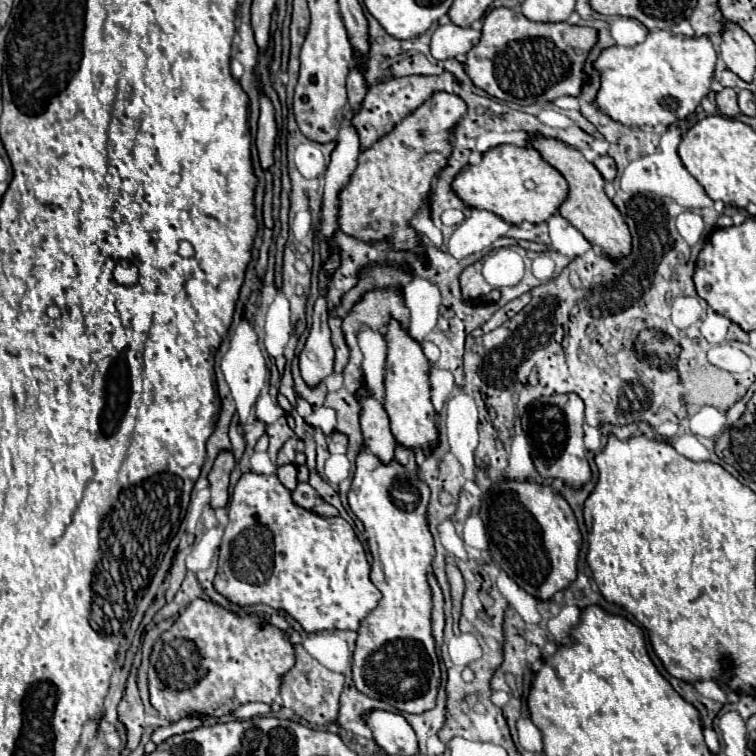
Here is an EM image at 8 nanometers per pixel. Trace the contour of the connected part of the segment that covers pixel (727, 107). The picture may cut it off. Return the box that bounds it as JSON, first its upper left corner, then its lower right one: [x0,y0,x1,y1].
[717,88,741,118]

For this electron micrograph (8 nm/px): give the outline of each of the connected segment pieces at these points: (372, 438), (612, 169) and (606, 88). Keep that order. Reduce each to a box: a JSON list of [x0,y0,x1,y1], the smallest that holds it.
[[361,388,395,464],[595,156,617,182],[597,30,717,126]]

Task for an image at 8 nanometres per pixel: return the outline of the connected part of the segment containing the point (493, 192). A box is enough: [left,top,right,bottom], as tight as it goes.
[453,144,567,224]

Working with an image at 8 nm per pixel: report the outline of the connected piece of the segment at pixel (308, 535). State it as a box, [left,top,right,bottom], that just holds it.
[213,472,381,632]

